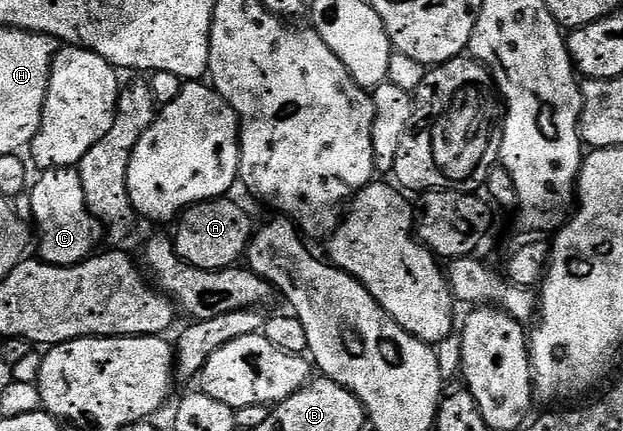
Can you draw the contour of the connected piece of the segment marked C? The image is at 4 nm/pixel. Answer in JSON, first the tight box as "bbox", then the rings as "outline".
{"bbox":[28,167,96,267],"outline":[[[53,167],[50,171],[42,171],[33,180],[28,194],[32,201],[32,213],[34,214],[33,226],[38,227],[38,251],[43,263],[51,263],[57,267],[75,267],[77,263],[82,263],[85,259],[91,258],[95,254],[94,229],[96,222],[90,215],[88,205],[85,203],[84,186],[81,184],[81,177],[77,170],[69,167]]]}

